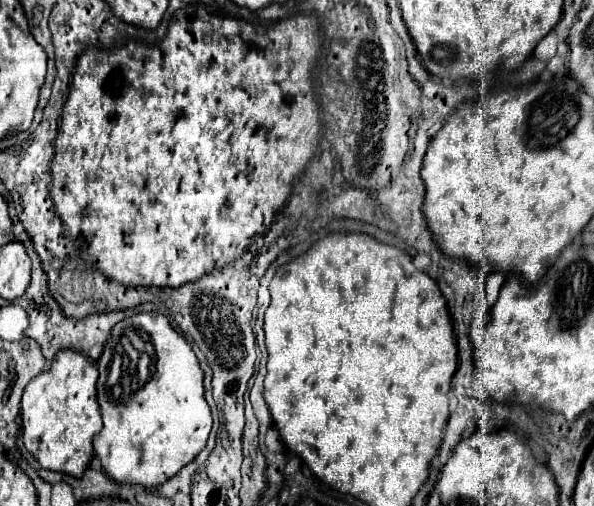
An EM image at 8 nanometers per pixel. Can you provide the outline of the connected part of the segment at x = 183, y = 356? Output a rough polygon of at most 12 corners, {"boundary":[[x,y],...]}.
{"boundary":[[165,315],[117,323],[93,447],[157,487],[211,431],[203,371]]}

